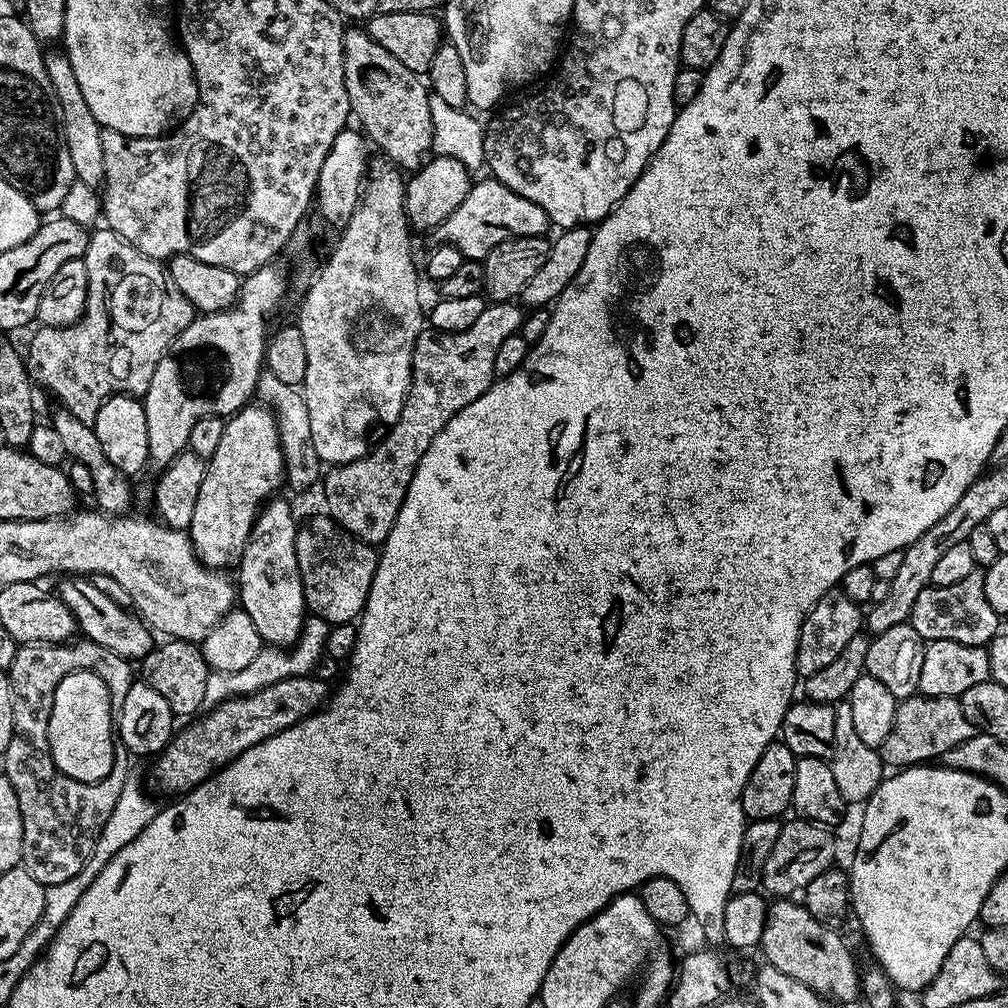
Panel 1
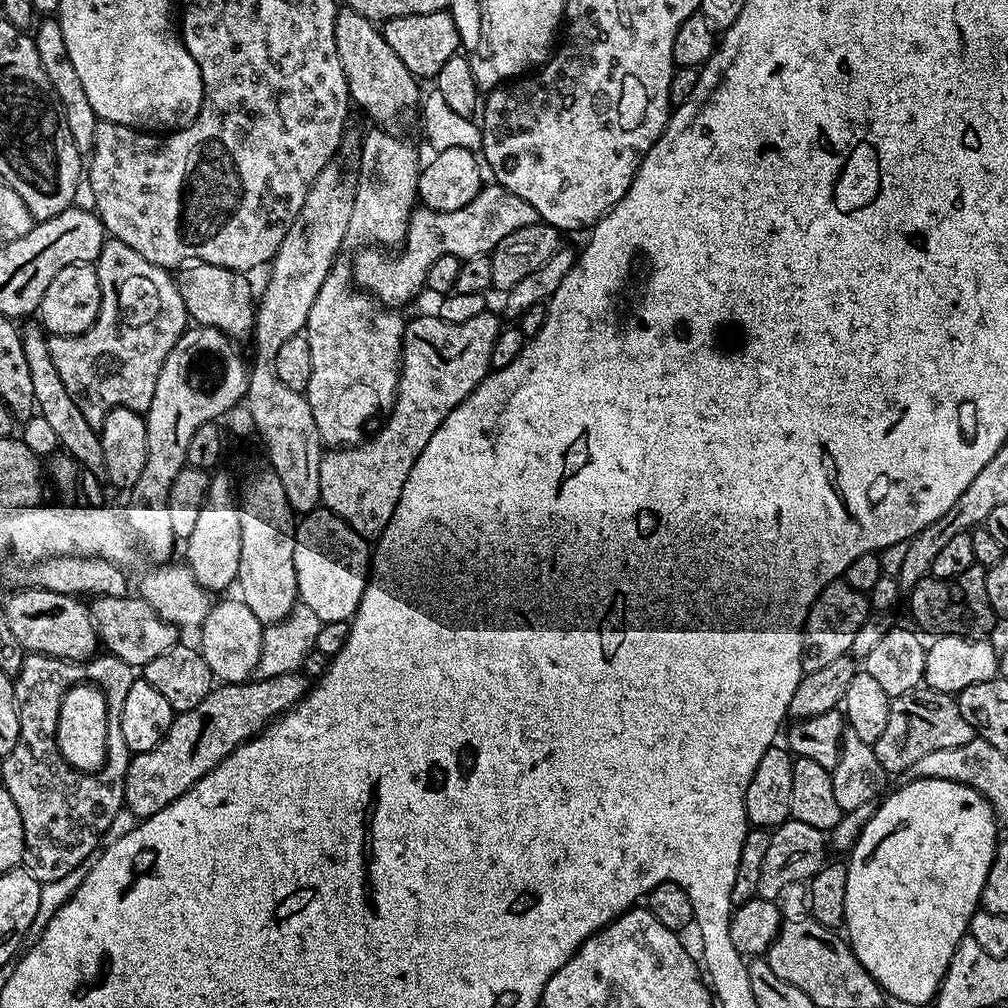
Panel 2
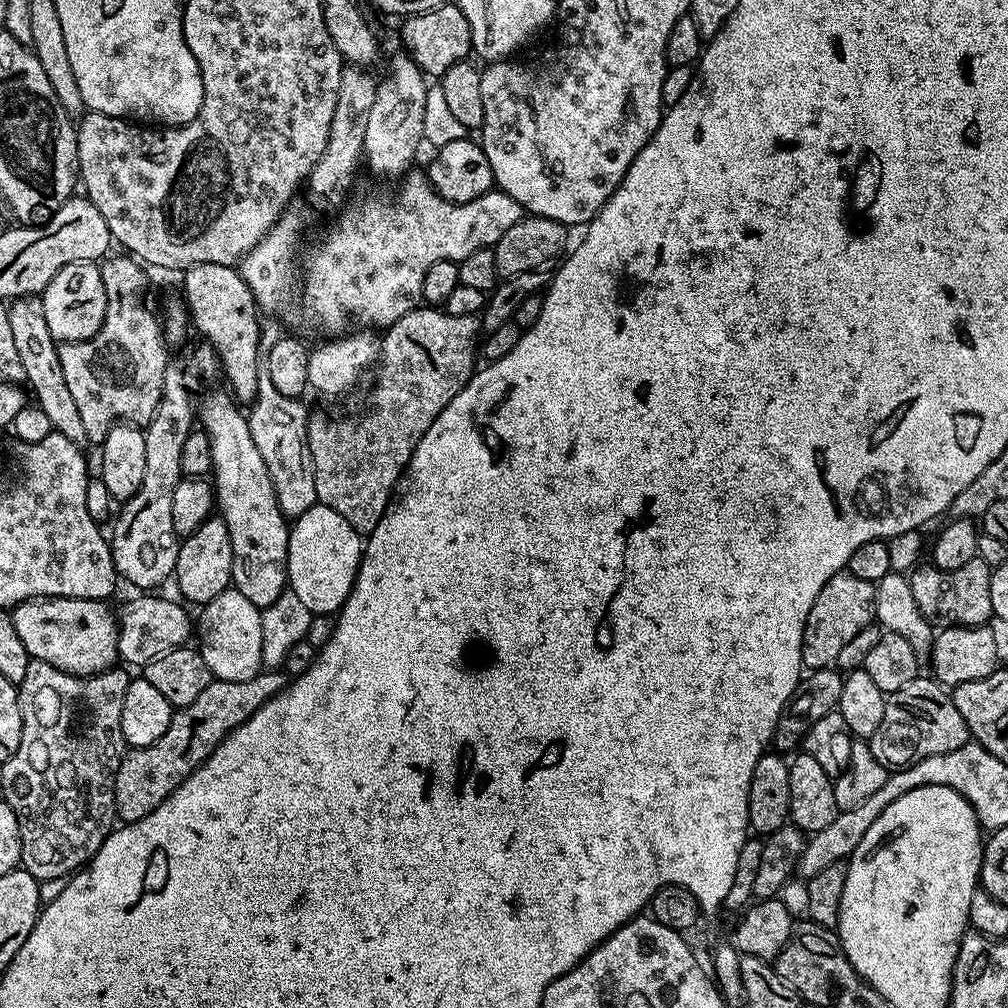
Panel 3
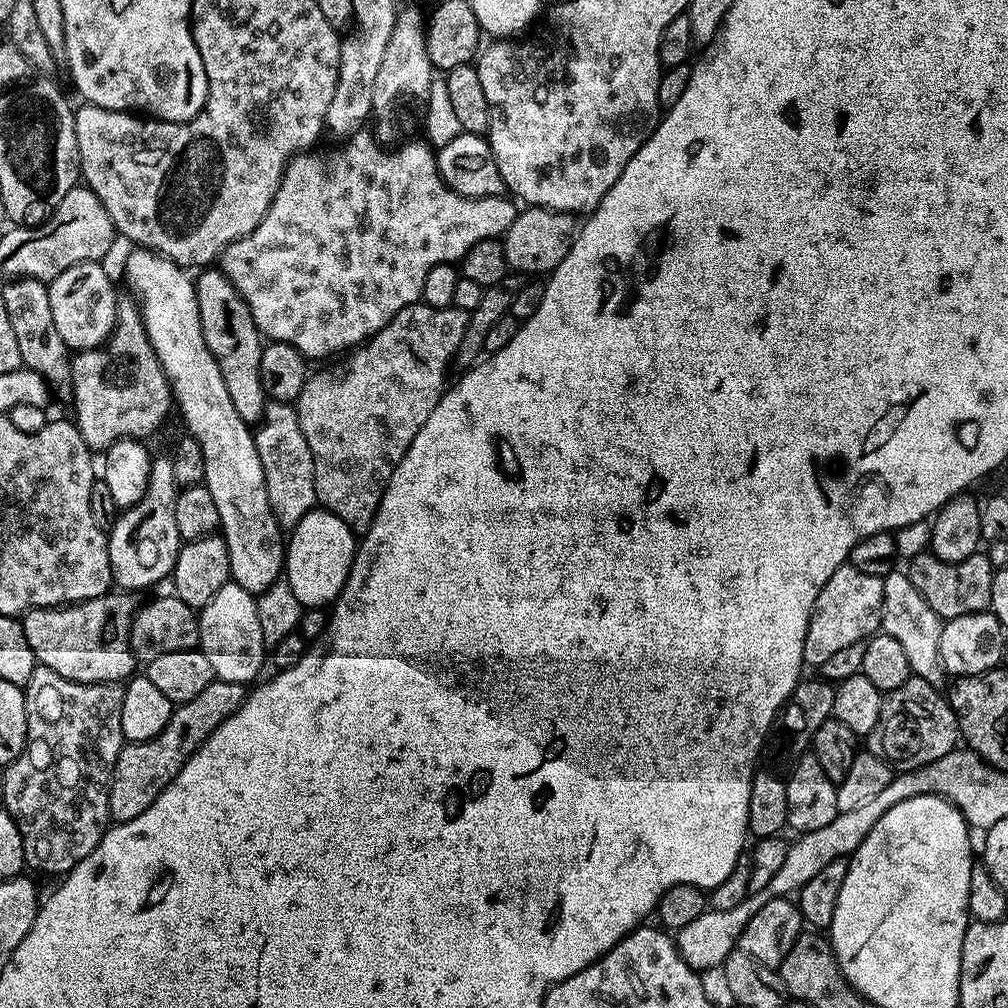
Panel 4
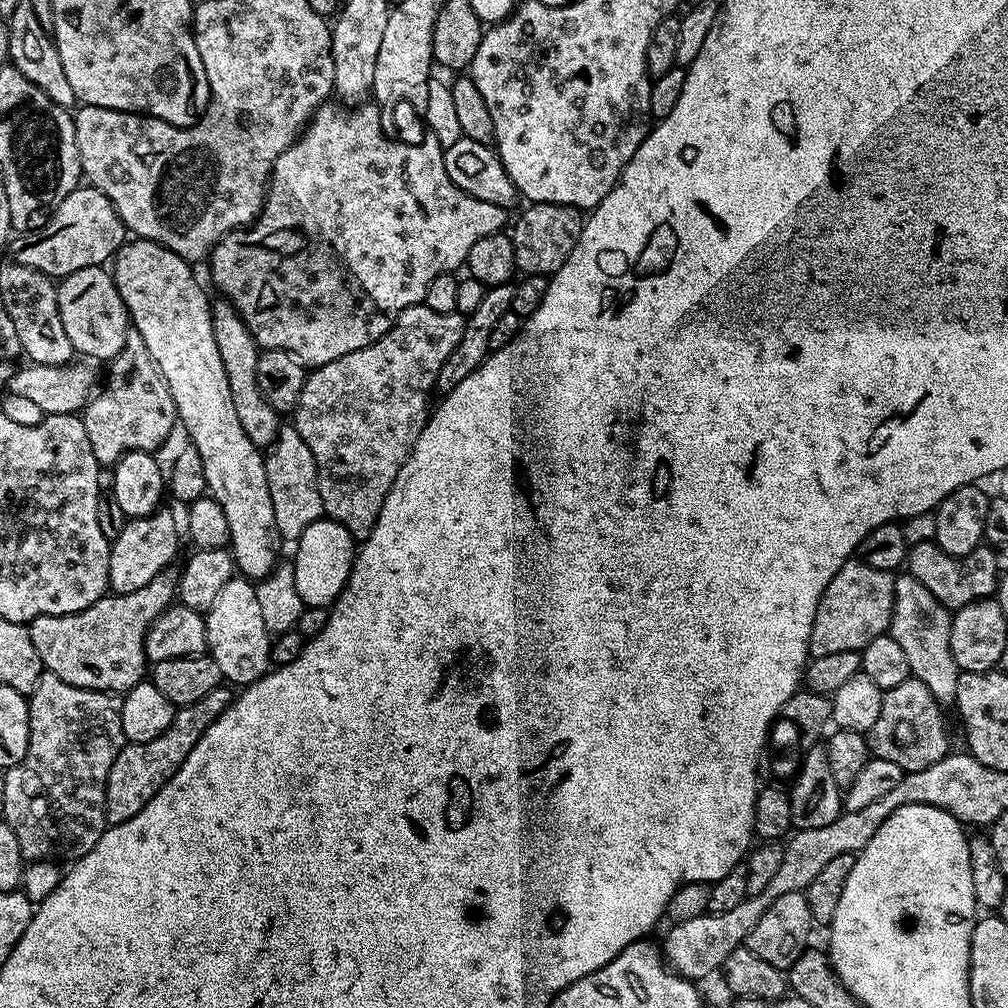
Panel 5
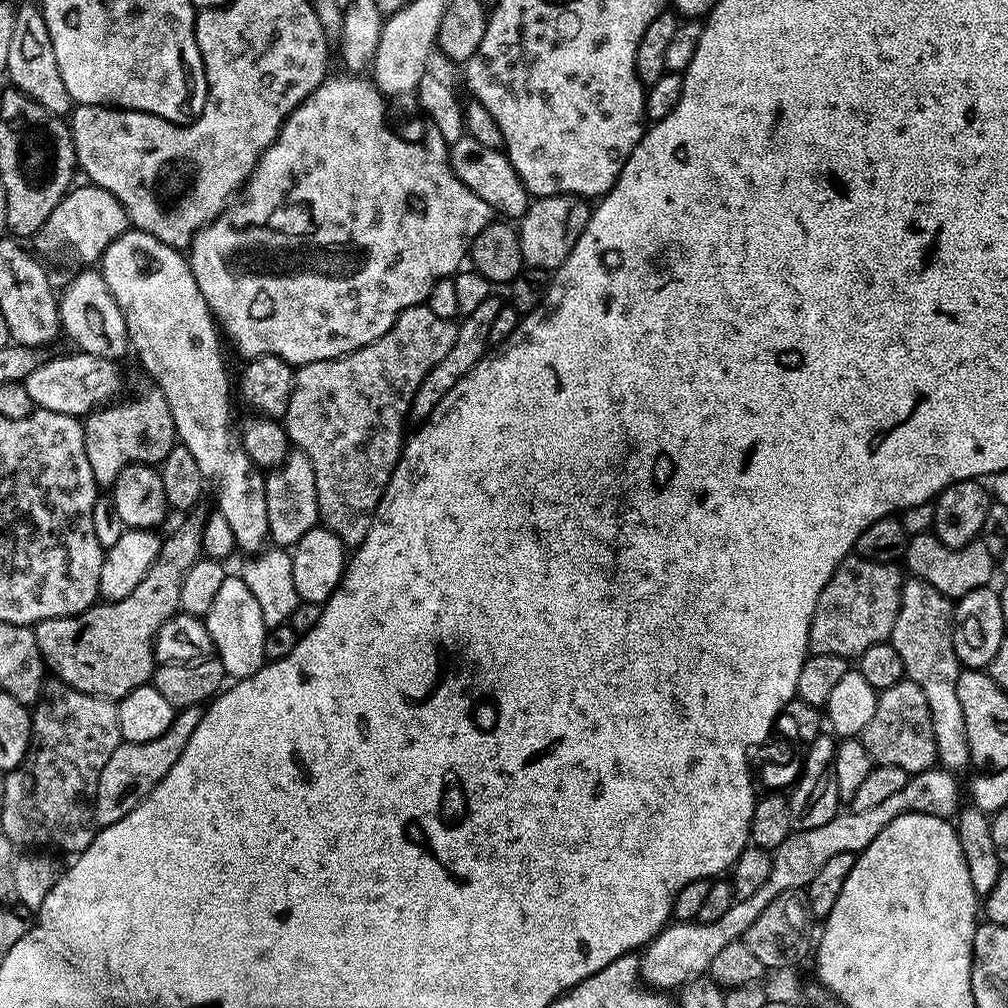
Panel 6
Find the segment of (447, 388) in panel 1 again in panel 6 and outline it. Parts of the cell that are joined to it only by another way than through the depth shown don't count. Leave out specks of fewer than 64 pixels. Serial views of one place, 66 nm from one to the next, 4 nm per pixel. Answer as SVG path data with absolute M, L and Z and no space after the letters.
M427 303L416 304L404 309L390 331L370 342L370 346L362 346L333 360L302 364L295 369L290 402L282 423L289 441L304 452L314 466L320 524L332 531L345 549L359 548L366 534L370 534L376 507L406 443L404 419L409 419L414 394L422 378L426 378L426 374L430 374L430 370L446 358L450 346L454 346L457 327L456 320L438 318Z

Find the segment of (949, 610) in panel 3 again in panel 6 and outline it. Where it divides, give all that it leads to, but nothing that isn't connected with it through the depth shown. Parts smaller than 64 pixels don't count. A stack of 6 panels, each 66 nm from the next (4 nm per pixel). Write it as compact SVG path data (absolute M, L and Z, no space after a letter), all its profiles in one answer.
M931 531L909 535L902 564L915 579L925 580L930 586L934 586L934 590L938 590L953 602L970 594L970 590L989 587L993 583L992 571L995 573L998 568L997 561L990 554L990 550L986 550L983 540L977 538L961 548L951 548Z

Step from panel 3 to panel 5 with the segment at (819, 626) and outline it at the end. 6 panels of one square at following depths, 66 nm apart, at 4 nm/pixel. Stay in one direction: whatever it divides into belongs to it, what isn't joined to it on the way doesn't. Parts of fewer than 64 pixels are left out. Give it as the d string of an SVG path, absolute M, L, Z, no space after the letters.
M851 559L844 563L830 578L826 590L820 595L818 610L814 614L814 626L810 630L808 642L809 657L822 654L839 654L841 650L860 652L874 638L885 635L892 626L892 611L894 610L894 586L896 576L886 570L878 570L874 566L866 566L866 562Z

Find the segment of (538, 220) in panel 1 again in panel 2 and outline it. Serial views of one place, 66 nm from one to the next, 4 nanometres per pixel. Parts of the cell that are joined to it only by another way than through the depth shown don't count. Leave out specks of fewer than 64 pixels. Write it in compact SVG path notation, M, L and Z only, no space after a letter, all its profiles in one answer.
M497 187L495 189L496 196L487 196L487 194L481 194L479 196L474 197L472 201L466 206L462 206L462 210L450 210L449 212L435 212L434 210L430 210L429 208L420 206L415 209L412 213L412 217L410 218L410 222L408 223L408 238L406 243L399 249L400 256L392 256L396 254L389 254L387 251L381 250L376 246L369 246L367 248L359 249L355 253L356 256L354 258L351 257L350 263L352 265L352 279L354 281L355 287L357 289L363 290L368 293L370 296L375 296L377 300L382 304L388 305L390 308L399 309L401 307L400 304L404 304L407 302L411 296L416 296L422 289L425 287L424 279L426 278L426 274L430 270L430 266L434 266L435 260L438 258L442 258L443 256L456 256L460 261L465 260L466 258L470 258L471 256L486 256L491 254L494 249L498 246L498 242L502 242L502 238L506 238L506 234L514 234L514 230L522 230L522 226L530 226L531 224L537 223L538 217L536 211L534 210L534 206L530 206L530 202L525 202L524 199L518 198L518 194L510 194L510 190L506 190L502 187Z

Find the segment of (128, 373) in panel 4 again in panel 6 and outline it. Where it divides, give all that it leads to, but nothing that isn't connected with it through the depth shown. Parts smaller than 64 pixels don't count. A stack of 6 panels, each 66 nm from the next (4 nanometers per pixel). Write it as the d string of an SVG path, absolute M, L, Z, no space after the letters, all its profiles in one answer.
M148 386L145 392L123 400L97 408L83 421L86 458L90 458L90 470L100 486L111 486L131 464L163 464L166 454L178 444L170 406L159 388Z

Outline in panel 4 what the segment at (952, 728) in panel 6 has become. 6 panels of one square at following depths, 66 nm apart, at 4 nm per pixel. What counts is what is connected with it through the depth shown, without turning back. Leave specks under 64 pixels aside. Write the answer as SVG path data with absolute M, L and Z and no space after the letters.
M894 570L884 577L884 605L880 627L906 649L912 675L937 686L943 685L946 673L940 657L939 642L944 621L938 614L934 614L934 610L930 610L926 598L922 598L922 594L914 590L914 582L910 582L907 571Z

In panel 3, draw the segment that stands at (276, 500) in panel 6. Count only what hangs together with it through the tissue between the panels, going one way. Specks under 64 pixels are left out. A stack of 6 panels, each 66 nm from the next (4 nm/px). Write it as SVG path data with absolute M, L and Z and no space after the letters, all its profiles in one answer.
M261 371L258 378L258 394L247 409L250 438L254 438L254 446L258 446L258 454L262 454L262 462L266 462L266 470L272 479L274 494L278 498L278 506L285 517L297 518L306 514L306 510L317 504L316 487L314 486L314 462L310 454L308 441L309 409L304 409L303 399L281 394L270 382L268 371Z

